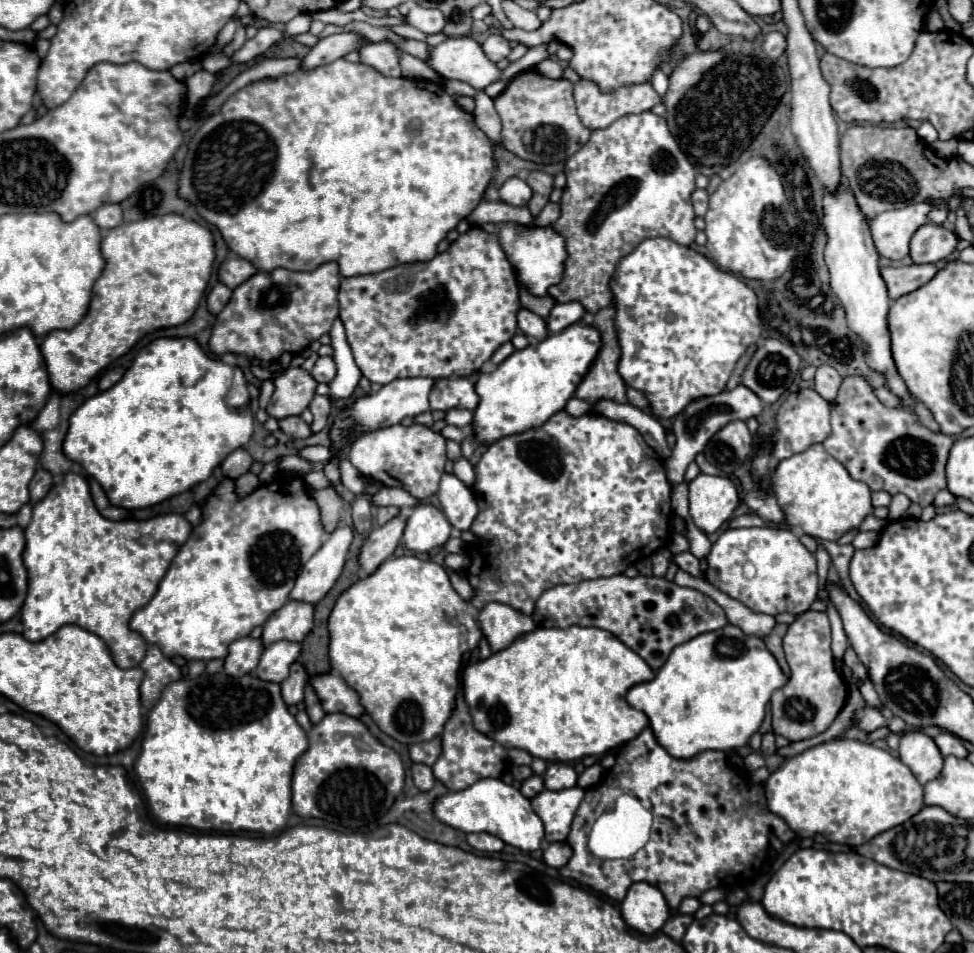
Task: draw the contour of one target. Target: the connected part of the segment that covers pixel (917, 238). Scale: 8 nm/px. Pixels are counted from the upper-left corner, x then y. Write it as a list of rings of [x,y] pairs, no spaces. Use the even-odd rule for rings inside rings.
[[[924,224],[910,240],[910,256],[914,264],[934,264],[948,258],[956,250],[956,244],[954,232],[938,224]]]

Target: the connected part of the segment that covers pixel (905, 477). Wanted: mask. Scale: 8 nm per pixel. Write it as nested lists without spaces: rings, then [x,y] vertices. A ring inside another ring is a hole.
[[[848,376],[844,378],[838,396],[834,398],[834,402],[830,402],[830,410],[832,410],[832,434],[822,442],[826,452],[836,458],[854,480],[864,482],[870,490],[872,484],[878,484],[878,490],[886,490],[890,494],[906,494],[912,502],[920,504],[922,508],[934,502],[934,496],[938,490],[946,488],[946,462],[948,462],[948,452],[954,444],[952,436],[946,434],[934,434],[928,428],[924,428],[916,414],[904,408],[886,408],[882,406],[882,402],[874,396],[872,386],[858,378],[858,376]]]

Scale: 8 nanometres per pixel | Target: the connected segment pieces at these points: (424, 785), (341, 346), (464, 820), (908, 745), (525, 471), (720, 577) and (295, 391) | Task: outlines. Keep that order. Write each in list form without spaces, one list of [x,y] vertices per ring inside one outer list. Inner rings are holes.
[[[412,764],[412,780],[418,790],[430,790],[434,786],[434,774],[426,764]]]
[[[340,318],[334,320],[332,330],[328,334],[330,334],[330,346],[334,350],[332,358],[334,358],[336,368],[338,368],[336,378],[328,384],[328,388],[330,388],[328,398],[334,402],[334,400],[344,400],[344,398],[352,396],[354,388],[358,386],[358,382],[362,378],[362,372],[352,358],[352,350],[348,346],[346,332],[344,332],[344,326],[342,326]]]
[[[480,778],[476,784],[464,790],[446,792],[444,796],[434,800],[432,812],[440,822],[456,830],[462,830],[466,834],[488,832],[488,834],[502,838],[506,844],[512,844],[526,852],[538,850],[544,838],[544,824],[532,810],[530,800],[524,798],[518,788],[504,784],[498,778]]]
[[[908,730],[900,736],[898,754],[920,784],[934,780],[944,764],[944,758],[934,740],[920,730]]]
[[[562,410],[562,412],[554,414],[540,428],[532,428],[532,430],[522,432],[522,434],[514,434],[514,436],[506,436],[506,438],[496,440],[492,446],[488,446],[488,450],[482,454],[480,462],[474,466],[474,474],[476,474],[476,482],[472,486],[472,492],[474,492],[476,502],[478,502],[478,516],[476,516],[474,524],[470,526],[470,532],[480,538],[480,544],[470,544],[466,548],[466,552],[472,560],[470,568],[466,570],[466,576],[468,576],[468,582],[474,590],[470,604],[474,604],[476,610],[482,610],[490,602],[500,602],[500,604],[512,606],[514,610],[518,610],[522,614],[532,614],[536,600],[548,588],[554,588],[558,584],[576,584],[582,580],[622,574],[628,568],[628,564],[632,564],[640,558],[652,556],[656,550],[660,550],[668,542],[668,520],[672,520],[674,512],[670,506],[672,488],[670,488],[670,482],[666,478],[664,462],[644,442],[642,434],[626,422],[616,422],[616,420],[604,418],[600,414],[584,414],[580,418],[572,418]]]
[[[736,528],[720,534],[708,554],[708,582],[754,612],[802,614],[816,600],[816,558],[790,528]]]
[[[288,352],[280,358],[280,364],[286,368],[286,372],[274,380],[276,390],[266,406],[268,416],[276,420],[286,416],[300,416],[308,408],[316,388],[316,380],[308,372],[304,372],[301,367],[290,366],[291,359],[292,354]]]

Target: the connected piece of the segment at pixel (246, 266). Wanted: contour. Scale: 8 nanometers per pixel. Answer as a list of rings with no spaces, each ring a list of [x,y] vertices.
[[[230,256],[222,266],[220,266],[220,282],[224,282],[228,288],[236,288],[238,284],[246,282],[250,276],[256,274],[256,268],[244,260],[244,258],[238,258],[238,256]]]

